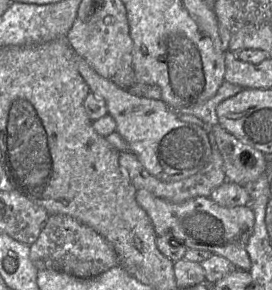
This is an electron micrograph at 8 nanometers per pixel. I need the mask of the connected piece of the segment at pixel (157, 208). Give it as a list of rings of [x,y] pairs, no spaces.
[[[143,189],[136,191],[135,198],[150,218],[157,236],[171,235],[188,249],[209,251],[226,258],[239,270],[250,271],[251,260],[246,246],[255,223],[250,206],[223,207],[210,197],[197,197],[177,204],[158,198]]]

